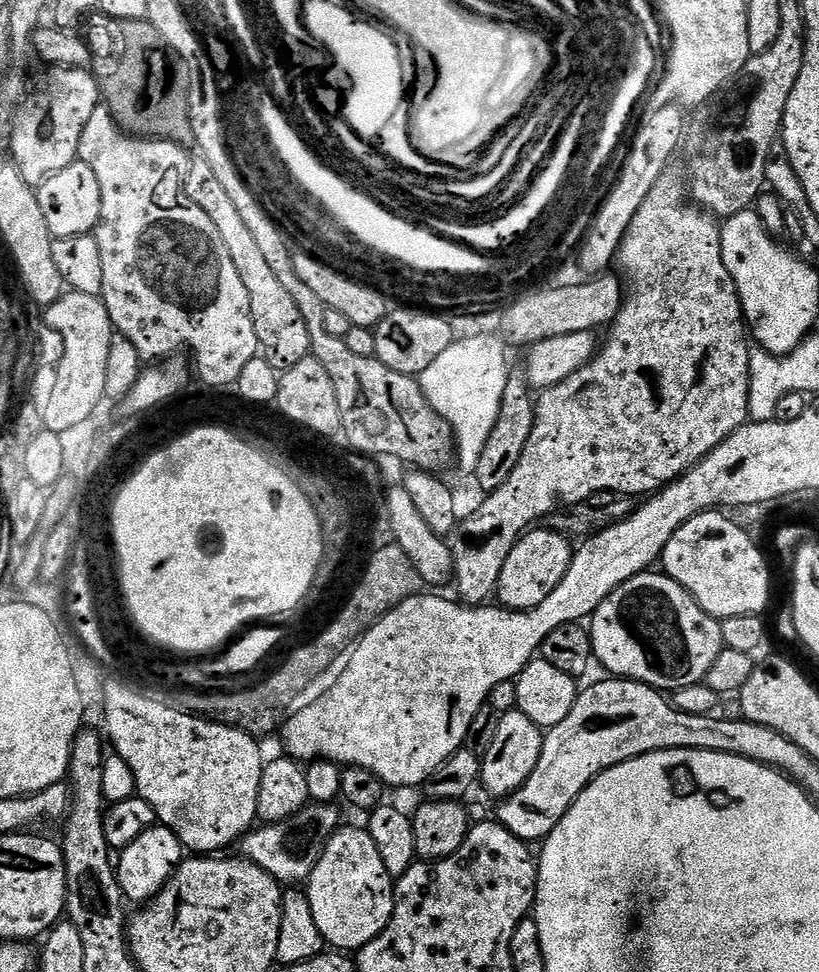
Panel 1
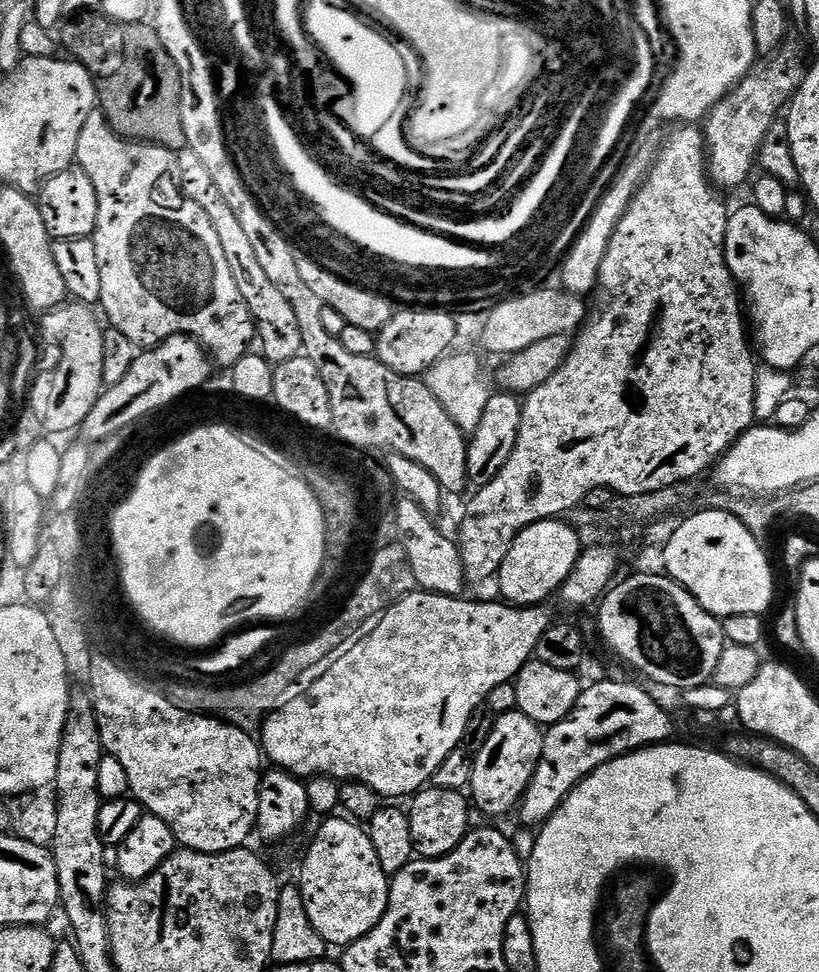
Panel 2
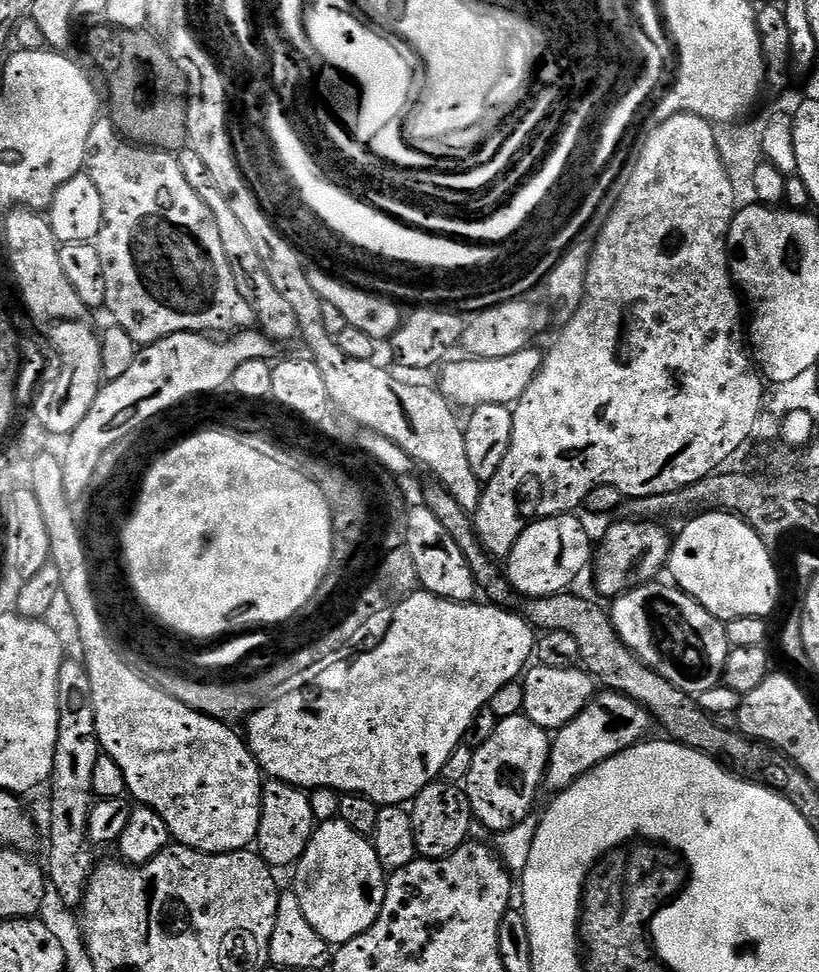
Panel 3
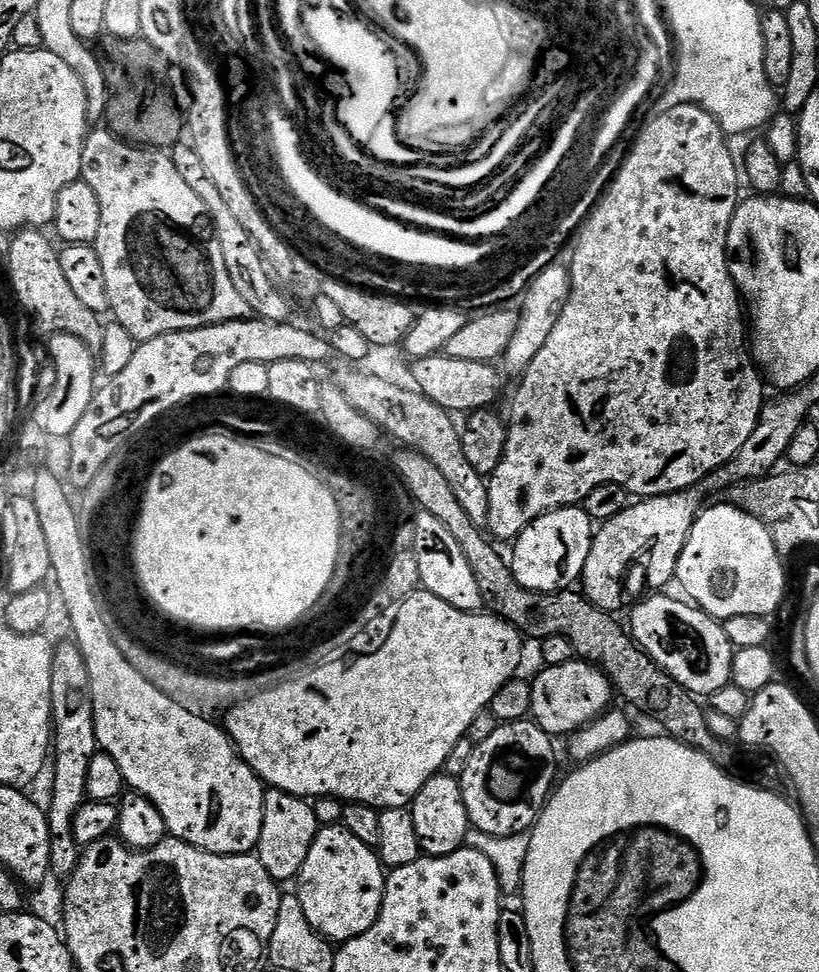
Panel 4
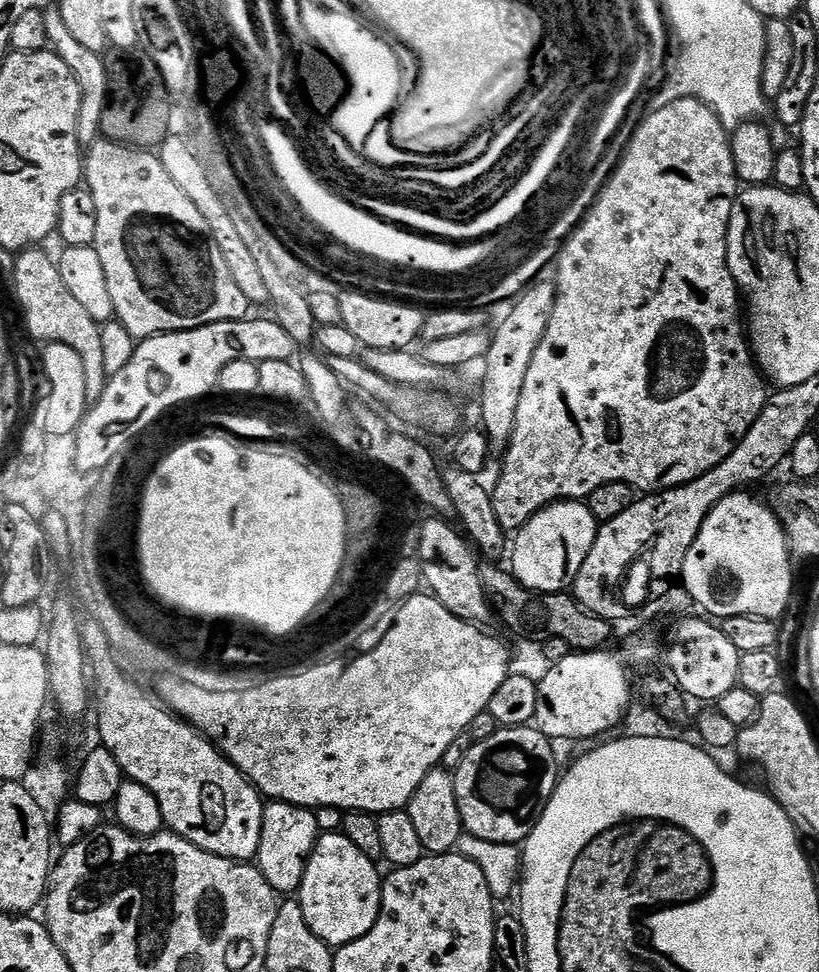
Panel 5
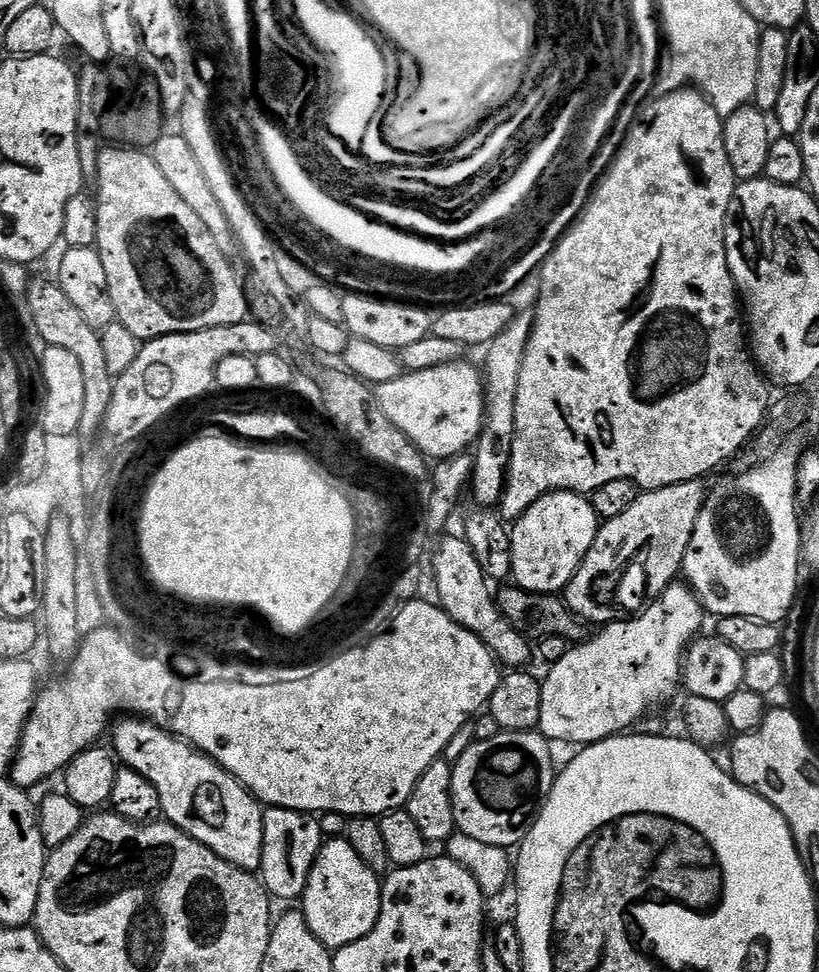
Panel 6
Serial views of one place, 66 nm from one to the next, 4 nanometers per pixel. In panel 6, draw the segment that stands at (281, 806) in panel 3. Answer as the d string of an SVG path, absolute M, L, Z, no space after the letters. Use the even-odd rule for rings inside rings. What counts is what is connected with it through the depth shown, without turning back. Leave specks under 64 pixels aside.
M265 807L262 862L258 876L269 897L277 901L299 901L310 882L310 870L314 870L314 862L325 843L324 831L320 829L320 821L315 815L289 808Z

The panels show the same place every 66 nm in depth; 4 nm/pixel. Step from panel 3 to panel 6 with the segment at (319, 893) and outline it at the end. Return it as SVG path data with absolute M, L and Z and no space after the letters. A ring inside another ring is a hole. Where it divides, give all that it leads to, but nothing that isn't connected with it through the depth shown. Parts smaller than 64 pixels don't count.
M329 839L314 862L314 870L310 870L310 882L302 897L302 911L310 930L314 930L314 938L318 938L318 942L322 942L330 950L345 948L358 942L358 938L366 938L366 934L370 934L370 930L374 930L378 922L381 883L378 873L370 870L370 866L366 866L366 862L362 862L358 854L354 854L347 839Z

